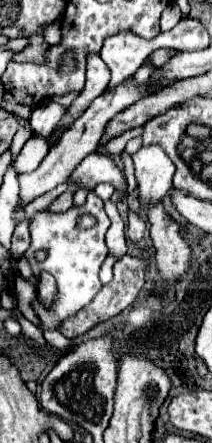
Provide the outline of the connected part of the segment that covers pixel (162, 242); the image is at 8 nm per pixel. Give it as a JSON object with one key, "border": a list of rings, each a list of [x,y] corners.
{"border":[[[154,203],[146,209],[150,221],[150,237],[156,249],[158,271],[166,279],[176,279],[190,267],[190,247],[180,237],[180,225],[162,207]]]}

